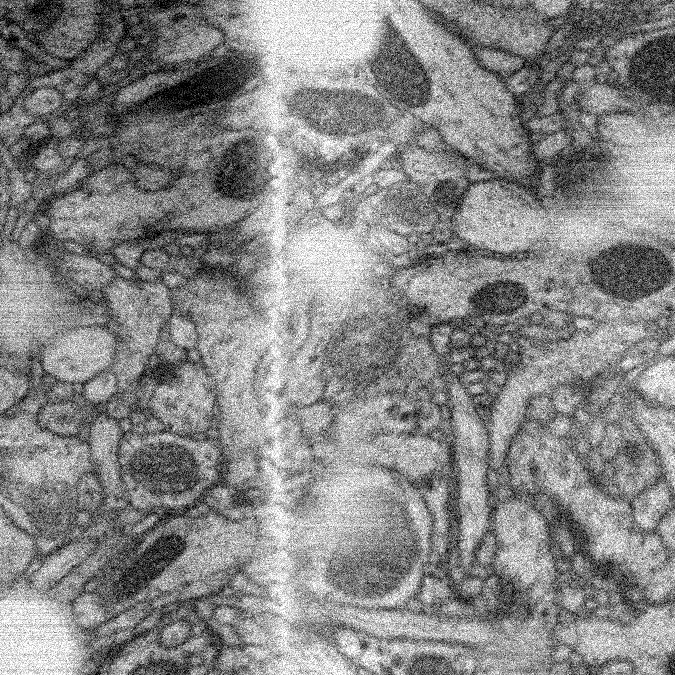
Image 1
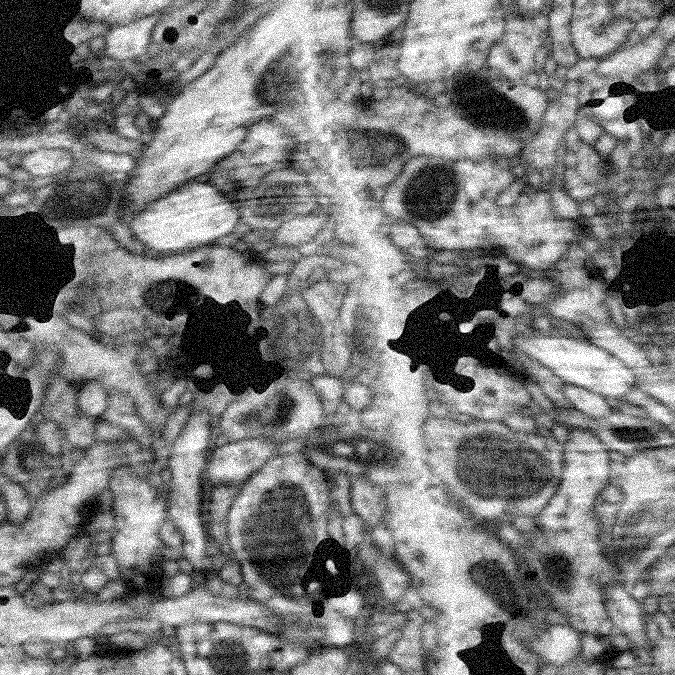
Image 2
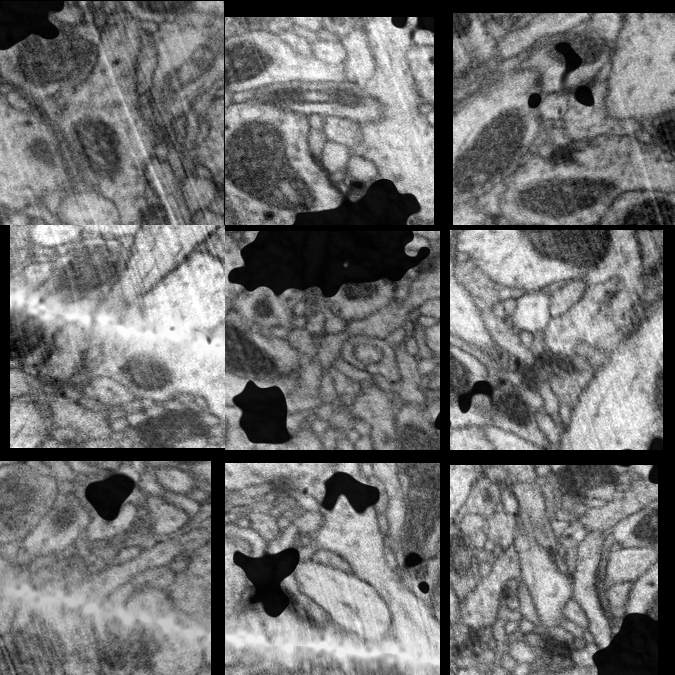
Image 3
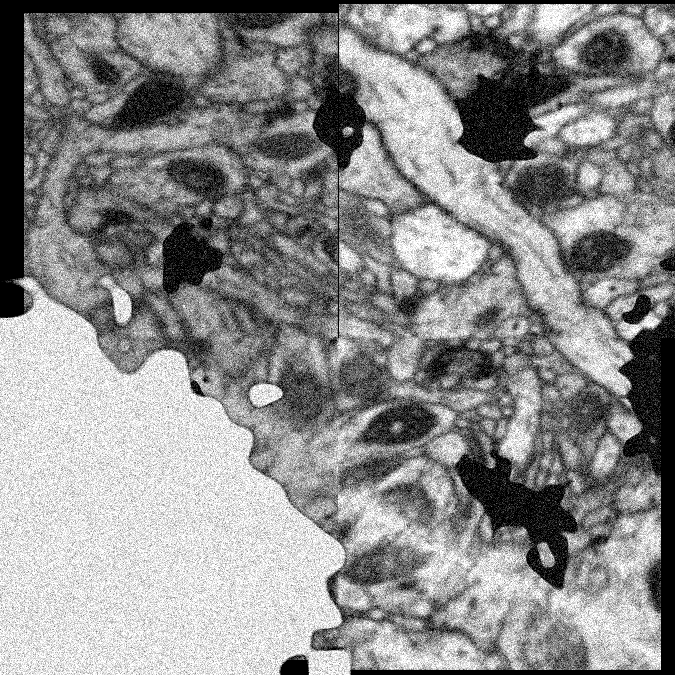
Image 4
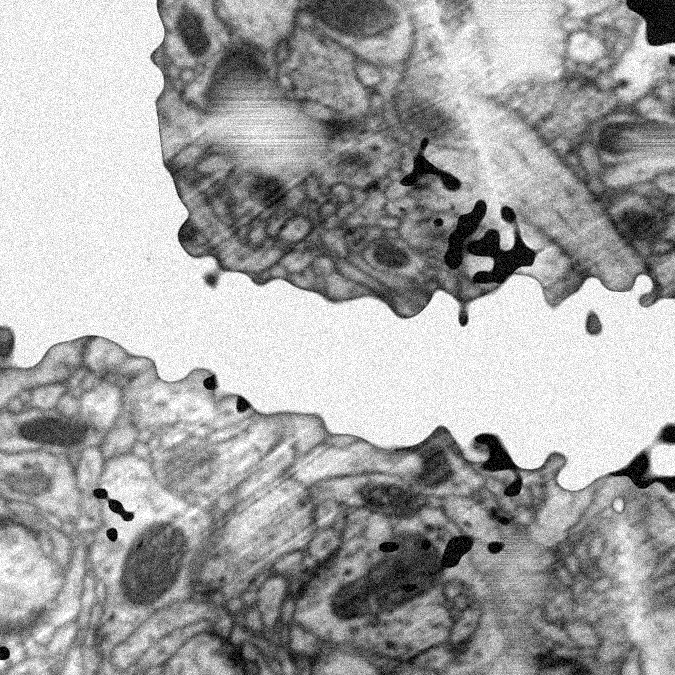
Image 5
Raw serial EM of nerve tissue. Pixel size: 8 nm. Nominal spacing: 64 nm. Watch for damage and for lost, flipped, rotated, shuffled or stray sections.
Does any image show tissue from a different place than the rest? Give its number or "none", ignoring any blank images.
none

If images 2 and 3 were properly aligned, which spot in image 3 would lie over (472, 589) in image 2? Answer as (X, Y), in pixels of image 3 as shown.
(30, 162)

